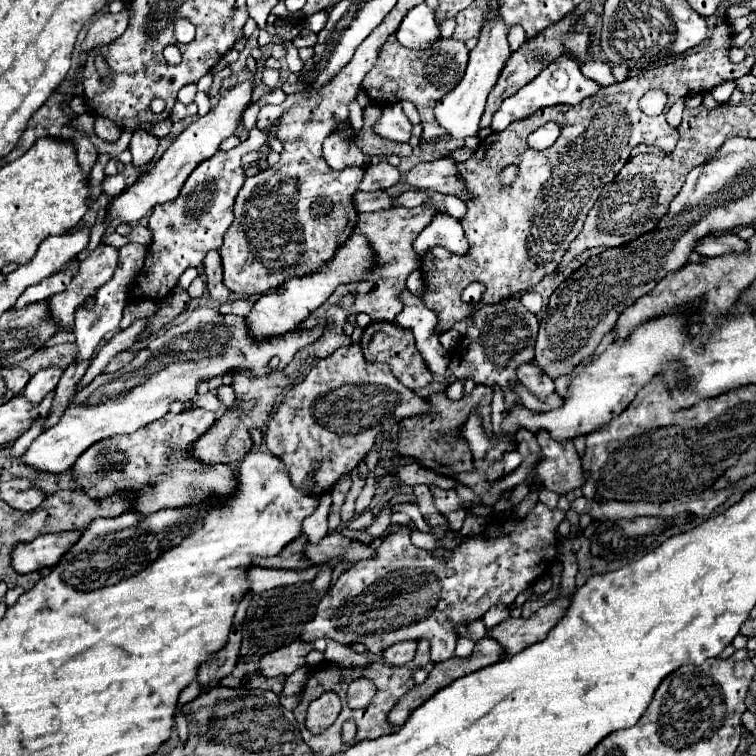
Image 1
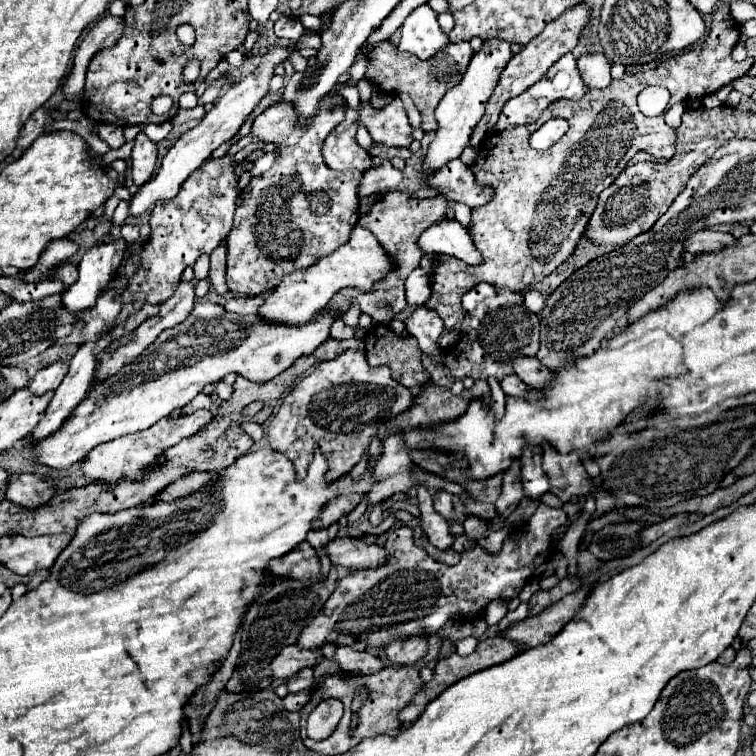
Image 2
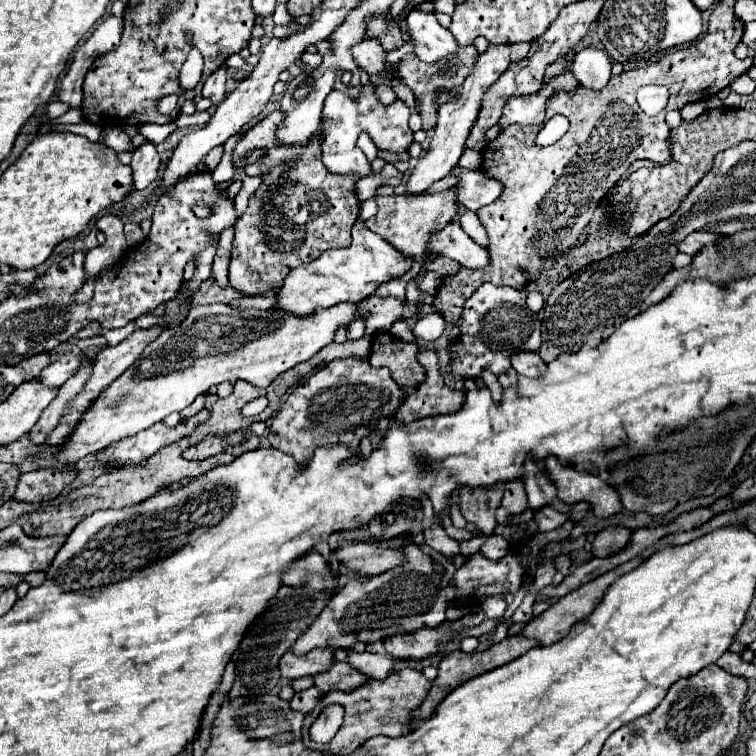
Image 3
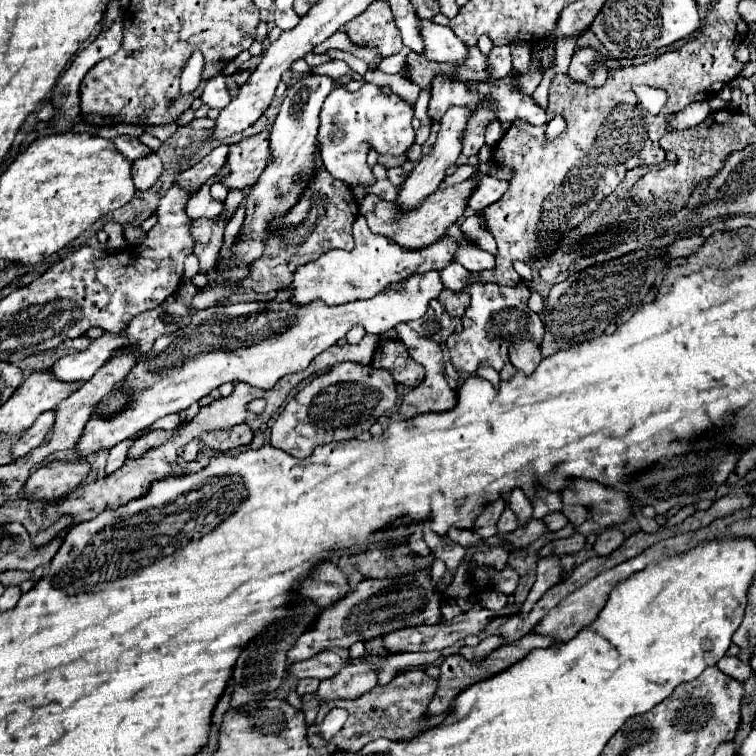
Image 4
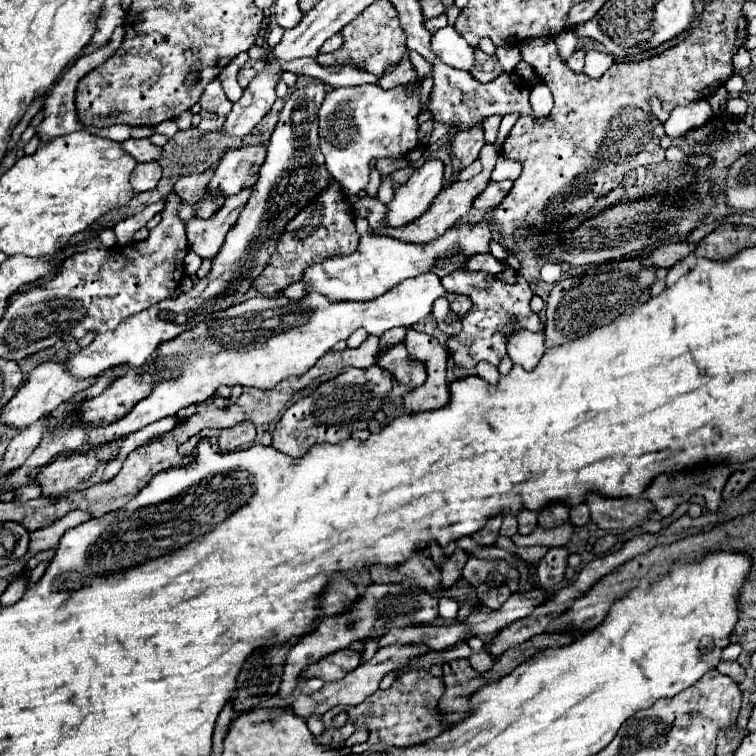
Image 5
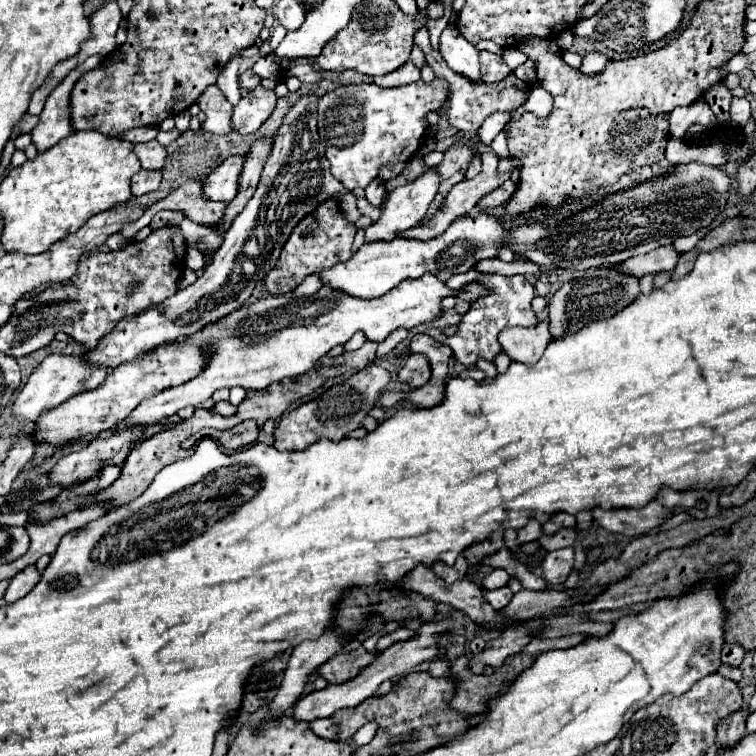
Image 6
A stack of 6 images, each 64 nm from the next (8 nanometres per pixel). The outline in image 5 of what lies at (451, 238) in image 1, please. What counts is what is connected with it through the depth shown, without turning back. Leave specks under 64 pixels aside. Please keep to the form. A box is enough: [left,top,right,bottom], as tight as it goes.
[464,254,504,274]

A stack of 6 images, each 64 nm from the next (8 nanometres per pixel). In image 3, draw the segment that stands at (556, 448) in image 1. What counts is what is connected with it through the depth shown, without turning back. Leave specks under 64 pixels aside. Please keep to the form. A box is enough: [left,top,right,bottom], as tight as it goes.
[544,456,622,518]

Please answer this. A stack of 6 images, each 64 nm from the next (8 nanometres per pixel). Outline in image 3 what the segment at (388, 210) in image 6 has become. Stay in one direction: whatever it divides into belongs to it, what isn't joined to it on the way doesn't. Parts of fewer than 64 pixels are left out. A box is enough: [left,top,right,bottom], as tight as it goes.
[408,44,510,194]

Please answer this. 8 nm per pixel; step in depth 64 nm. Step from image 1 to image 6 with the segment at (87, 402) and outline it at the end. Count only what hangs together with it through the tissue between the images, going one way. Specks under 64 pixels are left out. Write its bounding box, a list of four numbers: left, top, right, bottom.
[116,274,484,428]

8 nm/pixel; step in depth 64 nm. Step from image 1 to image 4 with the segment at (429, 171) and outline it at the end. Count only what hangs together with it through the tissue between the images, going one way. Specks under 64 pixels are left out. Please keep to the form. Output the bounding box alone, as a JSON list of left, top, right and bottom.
[468,172,508,212]

